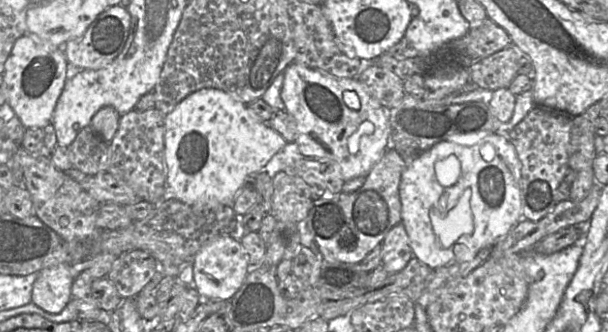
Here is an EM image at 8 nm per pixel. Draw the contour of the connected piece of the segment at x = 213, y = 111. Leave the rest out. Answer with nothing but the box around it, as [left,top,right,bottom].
[165,89,287,206]

